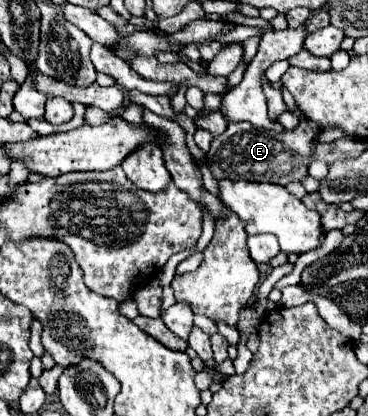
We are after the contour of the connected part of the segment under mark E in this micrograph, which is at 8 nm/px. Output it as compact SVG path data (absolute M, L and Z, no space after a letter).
M303 119L293 131L277 135L271 129L261 129L251 123L227 121L225 133L211 141L211 151L207 153L207 165L215 179L249 179L249 181L269 181L277 185L287 185L299 181L307 175L311 163L311 143L315 131Z

